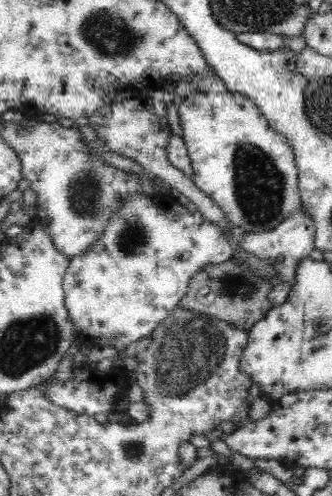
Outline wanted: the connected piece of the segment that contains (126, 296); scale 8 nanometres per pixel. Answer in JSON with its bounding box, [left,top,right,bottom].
[63,193,316,352]

